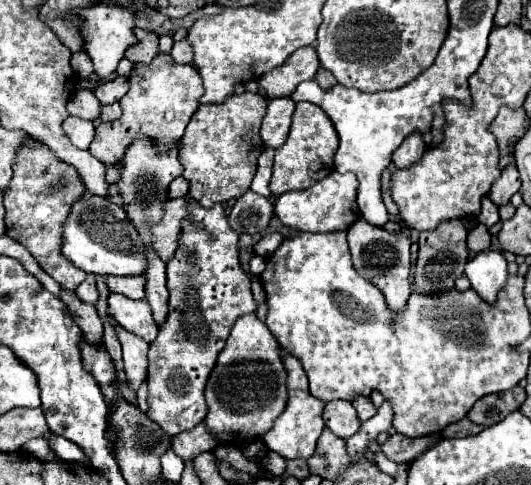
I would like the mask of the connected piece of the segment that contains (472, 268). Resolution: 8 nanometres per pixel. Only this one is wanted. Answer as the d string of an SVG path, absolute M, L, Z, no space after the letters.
M494 250L478 252L466 264L466 278L482 300L494 304L498 300L498 292L502 292L508 280L504 256Z

